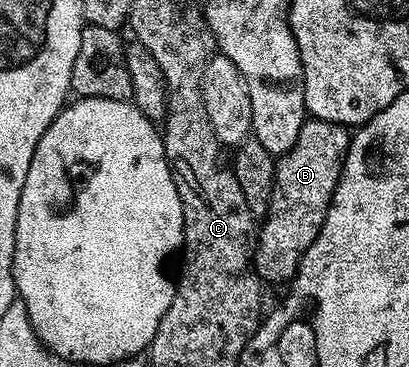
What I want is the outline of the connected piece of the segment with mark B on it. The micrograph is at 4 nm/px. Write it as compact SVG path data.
M309 118L299 128L295 144L291 144L287 153L276 159L271 200L265 217L260 219L259 233L255 238L253 265L257 267L262 283L289 284L297 275L307 248L311 248L315 236L319 236L319 228L323 228L327 208L343 172L350 141L351 134L346 127Z

